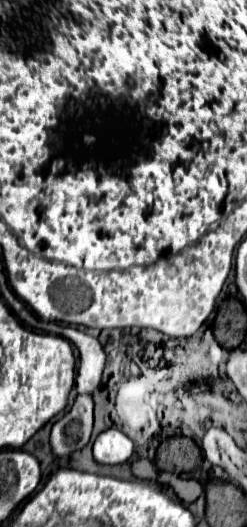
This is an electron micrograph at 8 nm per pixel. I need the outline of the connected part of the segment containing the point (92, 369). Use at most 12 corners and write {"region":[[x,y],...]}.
{"region":[[30,313],[30,327],[66,337],[78,347],[76,389],[100,387],[106,353],[96,337],[72,325],[46,323]]}

